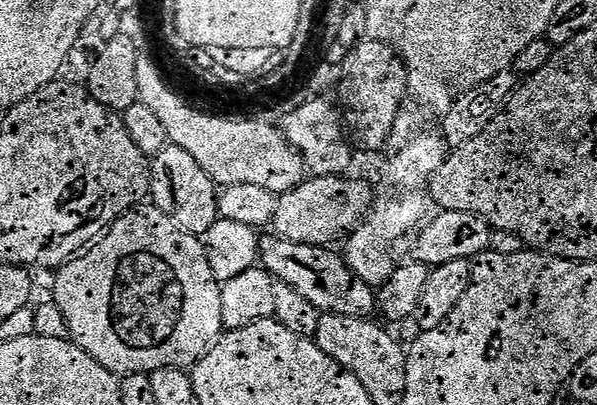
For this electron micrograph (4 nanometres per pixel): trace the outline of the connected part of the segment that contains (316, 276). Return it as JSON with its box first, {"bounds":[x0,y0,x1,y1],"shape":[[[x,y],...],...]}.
{"bounds":[260,236,379,317],"shape":[[[262,236],[260,264],[277,278],[282,286],[299,291],[305,299],[311,299],[322,313],[351,315],[352,317],[374,316],[379,309],[378,294],[375,289],[353,273],[346,258],[332,248],[307,243],[291,243],[285,237]]]}

